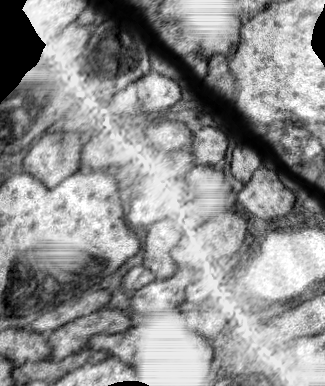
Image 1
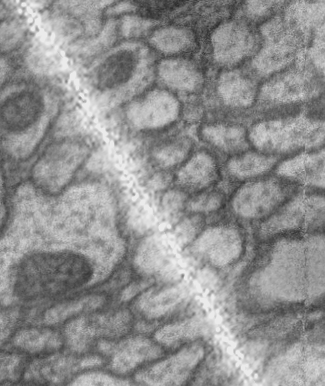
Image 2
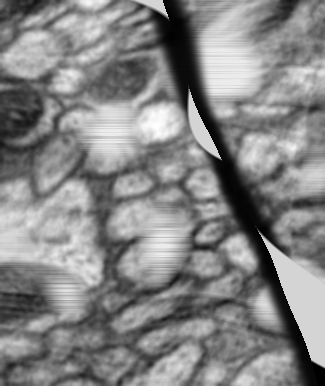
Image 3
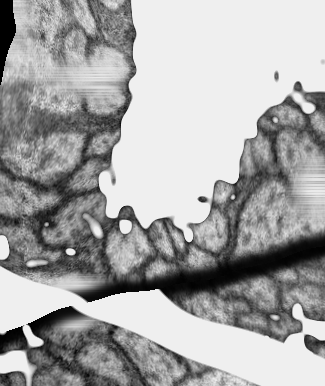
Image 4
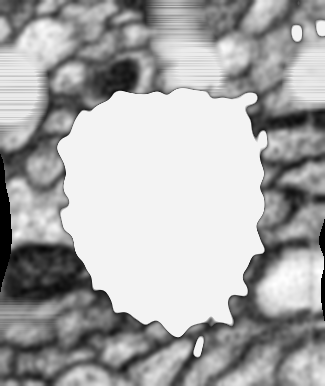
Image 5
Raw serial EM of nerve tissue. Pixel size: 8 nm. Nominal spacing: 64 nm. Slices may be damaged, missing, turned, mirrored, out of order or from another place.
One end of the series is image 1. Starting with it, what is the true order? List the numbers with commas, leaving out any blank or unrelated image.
1, 3, 4, 5, 2

